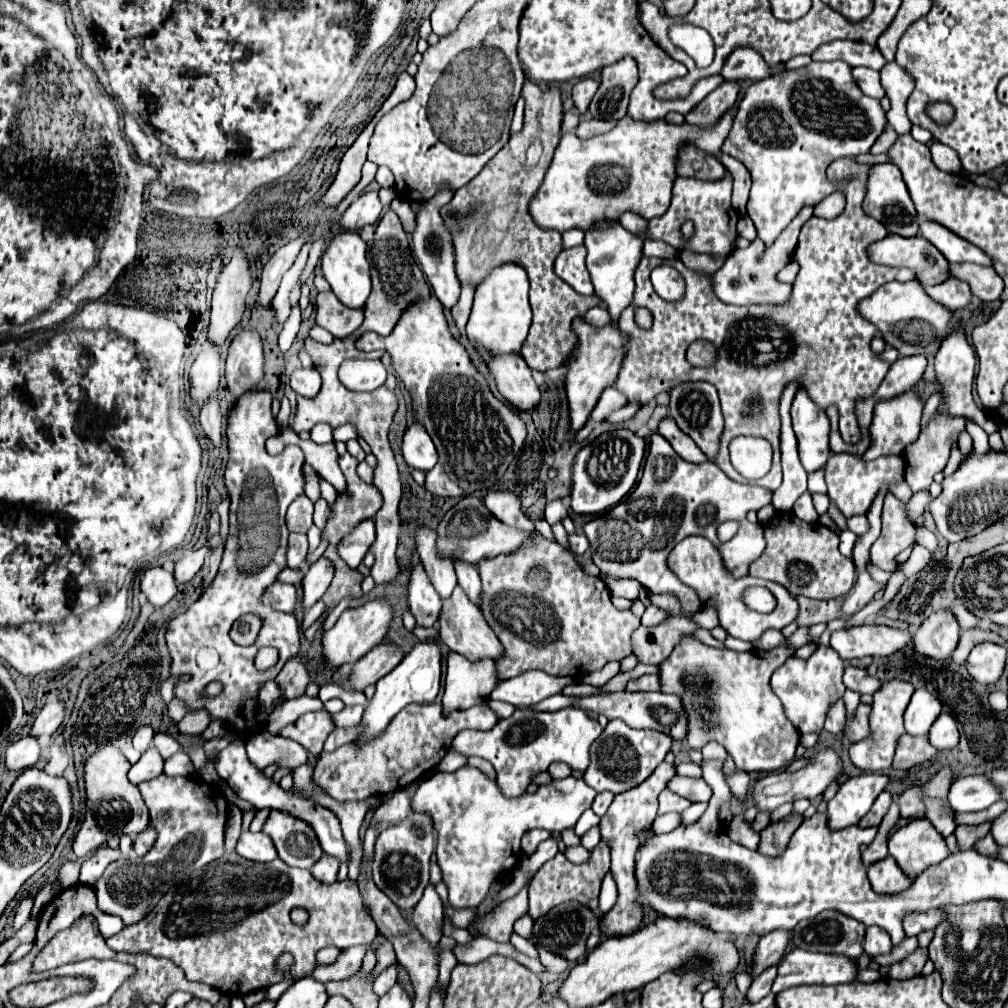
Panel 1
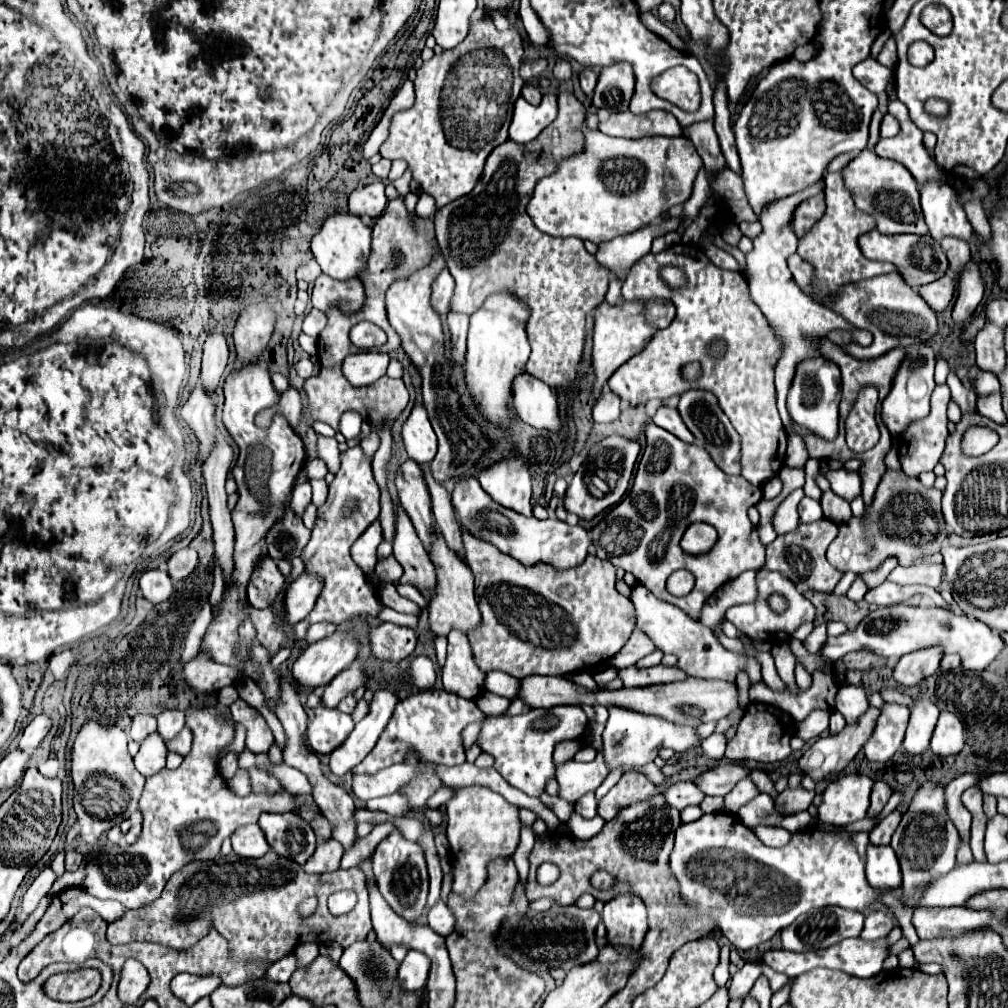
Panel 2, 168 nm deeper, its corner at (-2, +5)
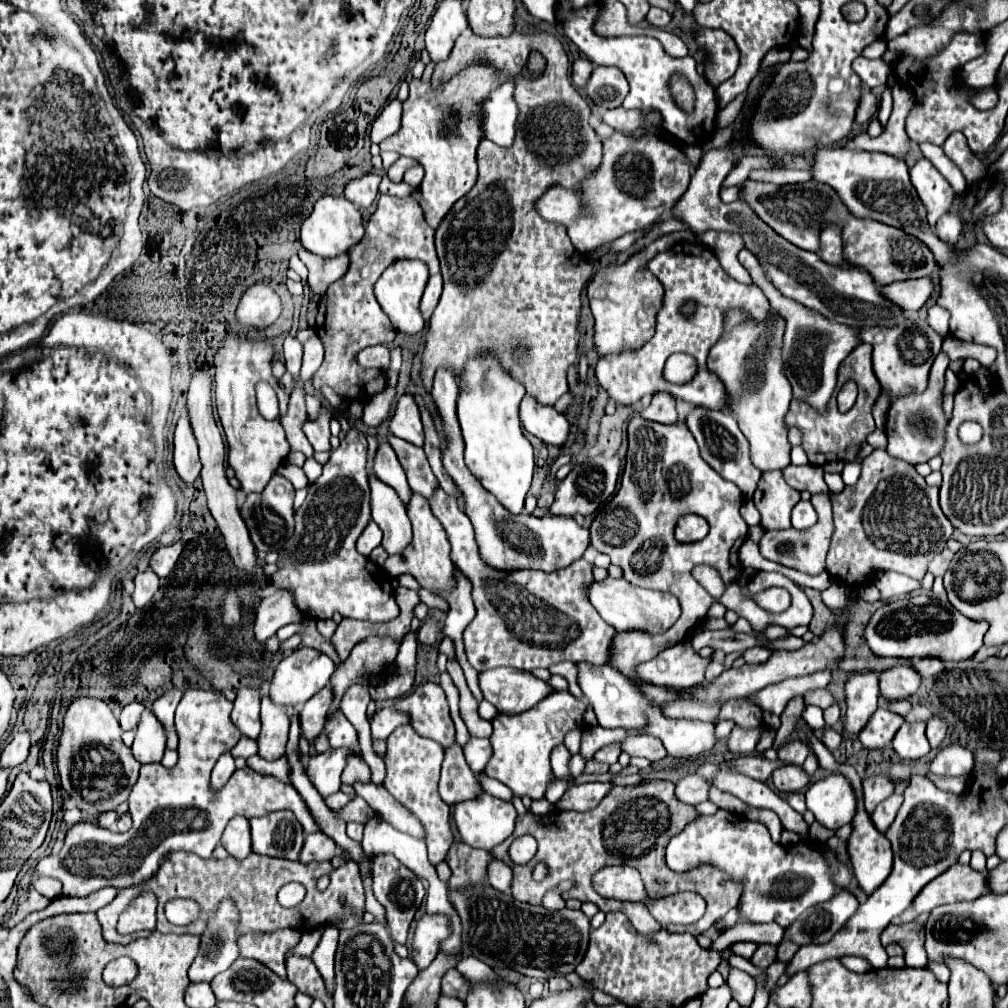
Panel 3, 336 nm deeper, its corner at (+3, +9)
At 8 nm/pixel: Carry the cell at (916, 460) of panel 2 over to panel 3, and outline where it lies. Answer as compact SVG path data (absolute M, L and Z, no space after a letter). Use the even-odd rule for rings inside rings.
M940 351L932 363L928 387L922 391L922 395L910 395L908 399L896 399L896 403L890 405L885 428L886 435L888 435L888 447L886 447L888 455L916 465L916 463L930 461L934 455L942 451L944 441L946 441L944 429L948 423L942 411L942 389L944 389L945 372L949 363L947 355ZM918 423L922 425L918 427Z

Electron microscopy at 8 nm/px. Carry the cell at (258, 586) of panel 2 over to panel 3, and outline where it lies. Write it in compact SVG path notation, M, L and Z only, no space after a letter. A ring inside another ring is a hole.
M198 367L192 375L190 381L190 391L188 391L188 415L190 415L190 425L194 431L194 437L198 441L198 451L200 451L200 461L202 461L202 483L204 483L204 491L208 497L208 509L214 515L224 541L226 541L226 549L230 553L230 557L234 559L236 567L252 573L256 567L256 549L250 541L248 529L238 513L238 491L228 483L226 479L226 469L224 469L224 457L226 457L226 449L224 449L224 441L220 435L220 429L214 421L212 415L212 379L208 375L206 367Z

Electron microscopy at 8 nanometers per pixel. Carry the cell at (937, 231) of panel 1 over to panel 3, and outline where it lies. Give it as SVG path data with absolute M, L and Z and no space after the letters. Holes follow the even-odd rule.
M920 159L910 169L910 177L912 177L912 185L918 191L918 197L928 209L928 223L934 225L938 217L950 211L950 205L956 195L948 185L948 181L940 175L940 171L928 159Z

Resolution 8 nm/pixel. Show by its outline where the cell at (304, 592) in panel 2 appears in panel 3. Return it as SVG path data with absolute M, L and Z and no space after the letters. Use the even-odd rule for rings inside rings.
M274 591L270 597L262 599L256 617L254 617L254 637L264 643L268 637L276 635L276 631L288 623L300 623L302 615L296 611L294 599L288 591Z

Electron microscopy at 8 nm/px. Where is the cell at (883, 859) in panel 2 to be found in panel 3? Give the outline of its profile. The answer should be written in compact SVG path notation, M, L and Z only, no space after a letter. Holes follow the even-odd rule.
M840 765L838 771L852 783L852 789L856 791L858 809L856 809L856 815L854 815L854 819L852 819L852 833L850 833L846 845L848 845L848 857L850 857L850 863L852 863L852 875L856 877L858 887L860 887L866 895L870 895L872 891L876 891L876 889L886 881L886 877L888 877L890 871L892 871L892 849L890 849L890 843L888 843L888 839L884 837L884 833L876 831L876 827L874 827L870 815L868 815L866 809L864 809L862 779L858 777L856 769L850 767L850 765Z

